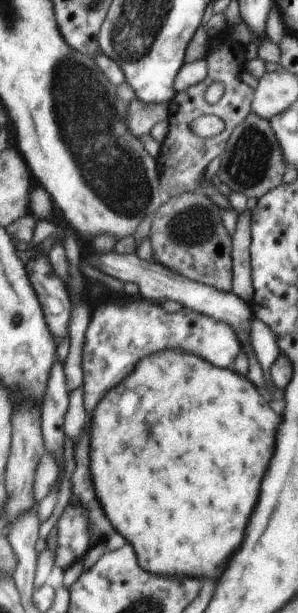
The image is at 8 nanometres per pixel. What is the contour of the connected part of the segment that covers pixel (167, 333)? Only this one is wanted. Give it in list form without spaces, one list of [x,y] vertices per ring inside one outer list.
[[[131,301],[131,303],[105,303],[95,309],[91,325],[85,337],[85,351],[83,351],[83,369],[85,369],[85,407],[91,415],[103,395],[119,385],[139,359],[163,351],[167,347],[179,347],[191,351],[213,365],[231,367],[237,359],[241,349],[239,338],[234,329],[215,318],[204,316],[189,308],[179,312],[169,313],[161,305],[153,305],[149,301]]]

